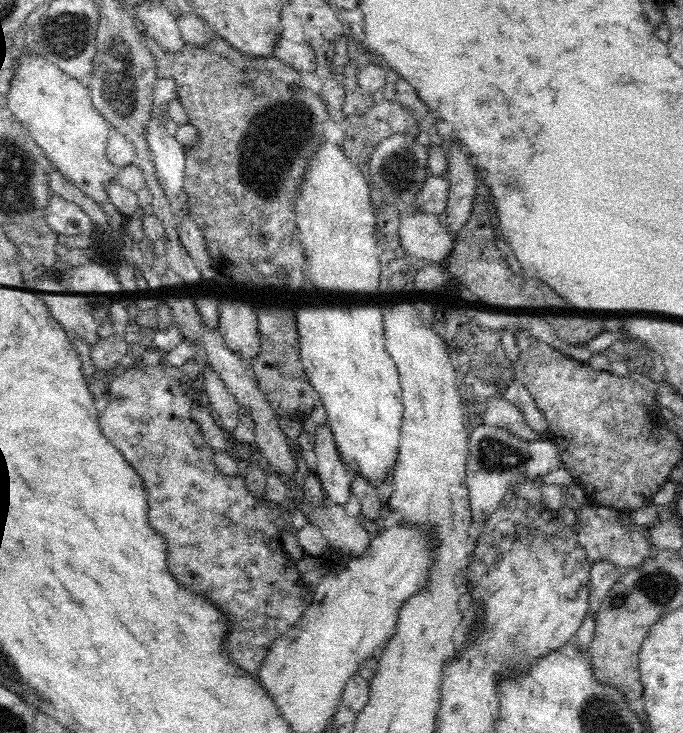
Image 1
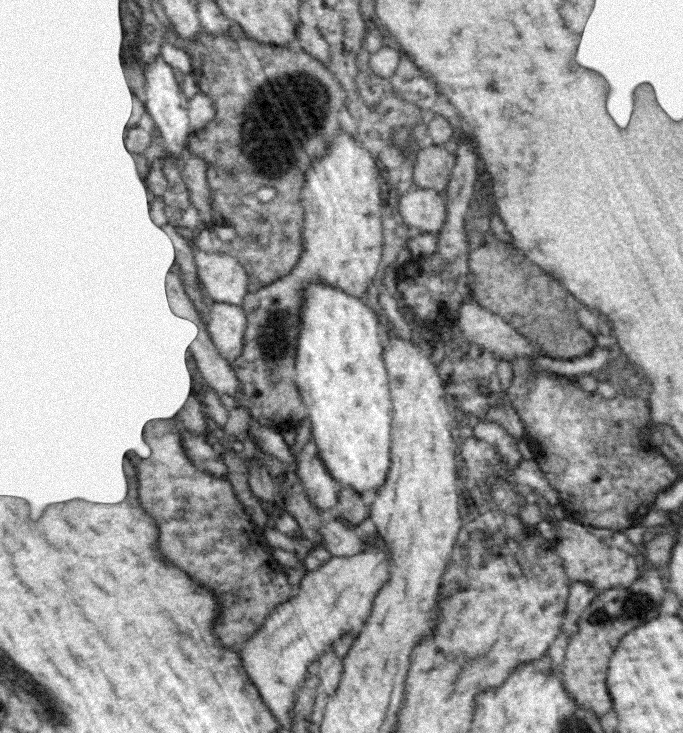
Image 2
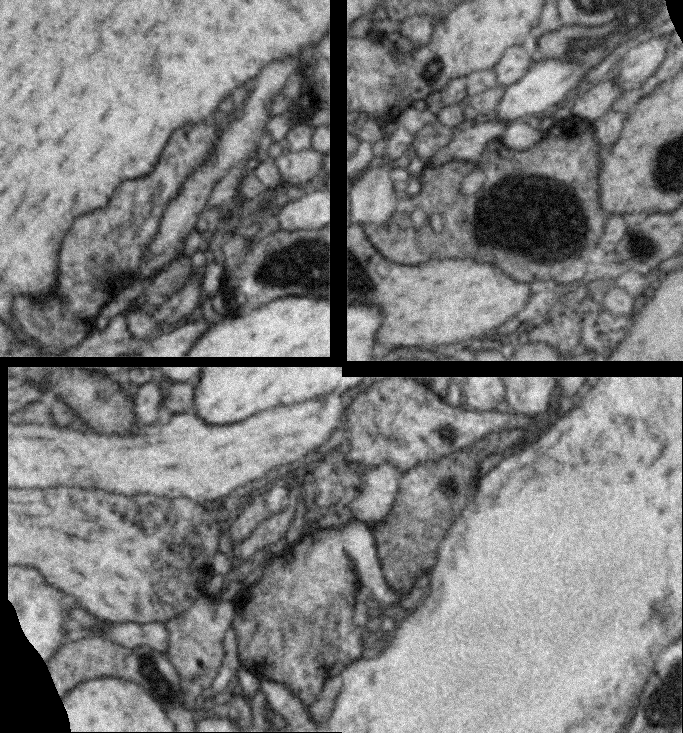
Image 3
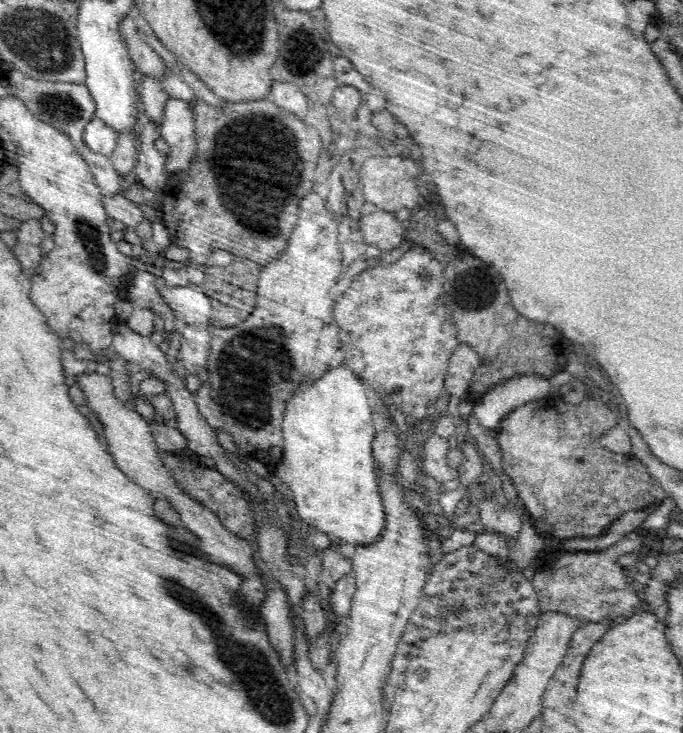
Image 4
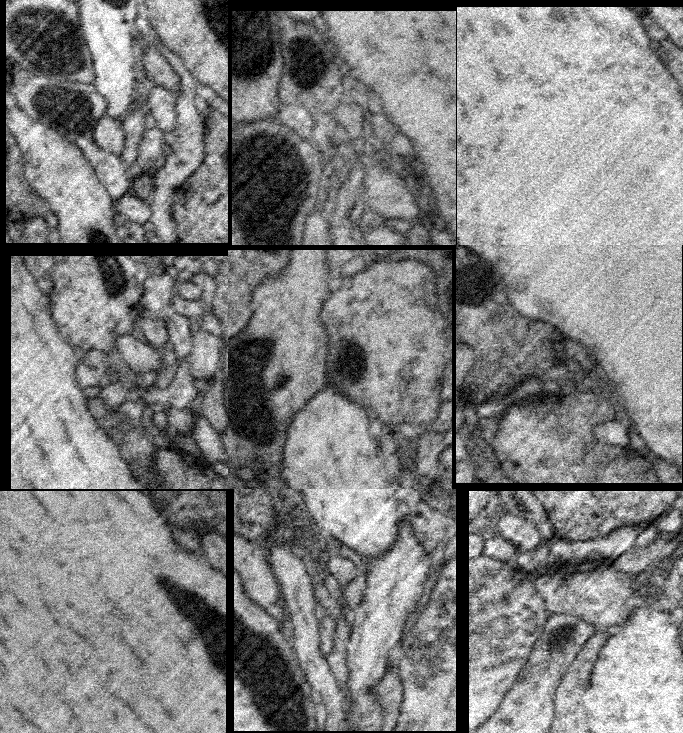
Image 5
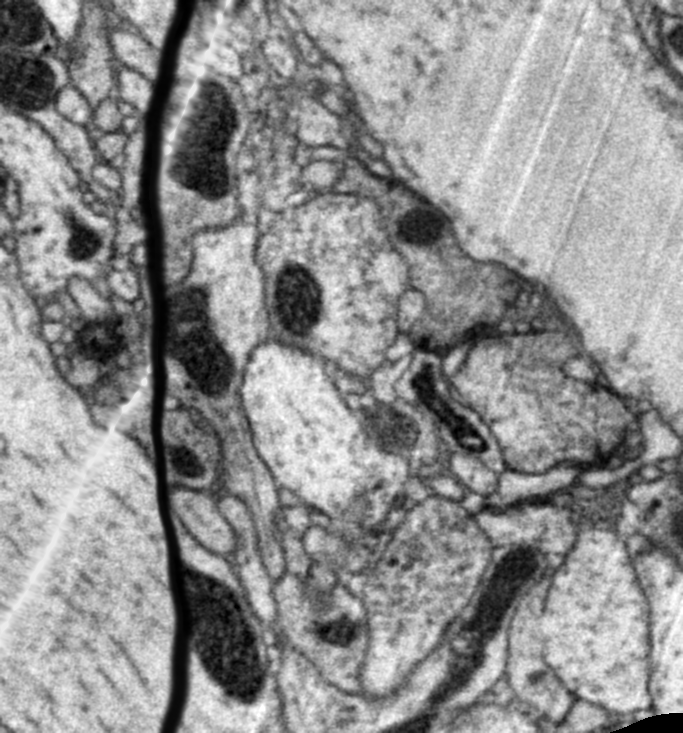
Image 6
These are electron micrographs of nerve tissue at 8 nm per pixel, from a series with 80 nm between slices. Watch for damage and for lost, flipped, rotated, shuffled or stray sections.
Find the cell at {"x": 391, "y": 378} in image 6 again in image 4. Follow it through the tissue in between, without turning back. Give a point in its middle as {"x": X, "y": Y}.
{"x": 435, "y": 462}

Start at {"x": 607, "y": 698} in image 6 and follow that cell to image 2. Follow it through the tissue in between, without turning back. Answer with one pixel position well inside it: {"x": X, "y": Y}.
{"x": 662, "y": 687}

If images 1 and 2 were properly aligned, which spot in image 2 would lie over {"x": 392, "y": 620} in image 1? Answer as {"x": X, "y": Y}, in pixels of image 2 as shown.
{"x": 370, "y": 613}

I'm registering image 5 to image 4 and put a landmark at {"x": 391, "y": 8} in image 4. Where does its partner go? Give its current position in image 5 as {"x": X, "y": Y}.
{"x": 395, "y": 19}

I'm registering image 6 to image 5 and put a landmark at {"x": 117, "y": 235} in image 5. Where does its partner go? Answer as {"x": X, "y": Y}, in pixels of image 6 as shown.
{"x": 83, "y": 203}

